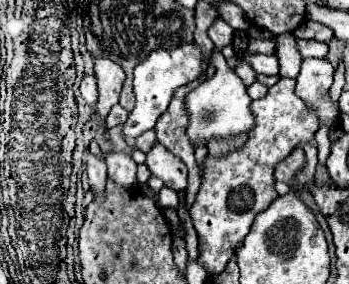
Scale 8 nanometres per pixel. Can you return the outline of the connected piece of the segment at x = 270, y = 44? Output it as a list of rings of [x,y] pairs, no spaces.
[[[249,39],[249,47],[253,53],[262,53],[266,55],[274,54],[276,51],[276,42],[273,39]]]

